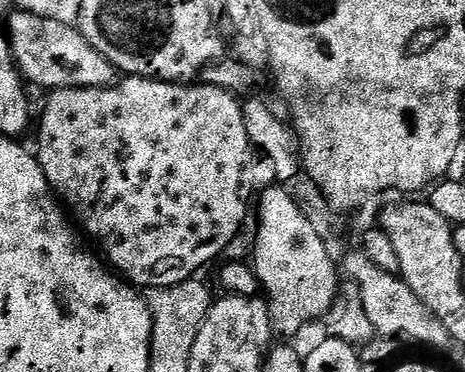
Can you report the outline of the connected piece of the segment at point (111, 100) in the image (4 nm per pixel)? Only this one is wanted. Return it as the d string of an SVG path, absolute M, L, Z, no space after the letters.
M126 75L117 83L107 85L104 89L96 87L55 89L47 97L50 98L47 99L46 106L42 109L42 122L38 125L38 149L36 148L36 156L44 171L47 186L57 194L61 204L73 214L76 221L76 216L78 216L77 224L79 226L82 224L86 228L87 235L102 248L101 256L129 284L141 287L143 290L172 287L181 281L191 280L197 274L194 273L197 269L204 268L209 261L214 261L217 257L221 258L225 254L228 243L232 243L234 236L242 231L242 224L251 212L252 198L255 196L254 157L256 158L256 150L248 139L248 131L244 131L242 101L235 94L205 83L154 81L151 77Z

